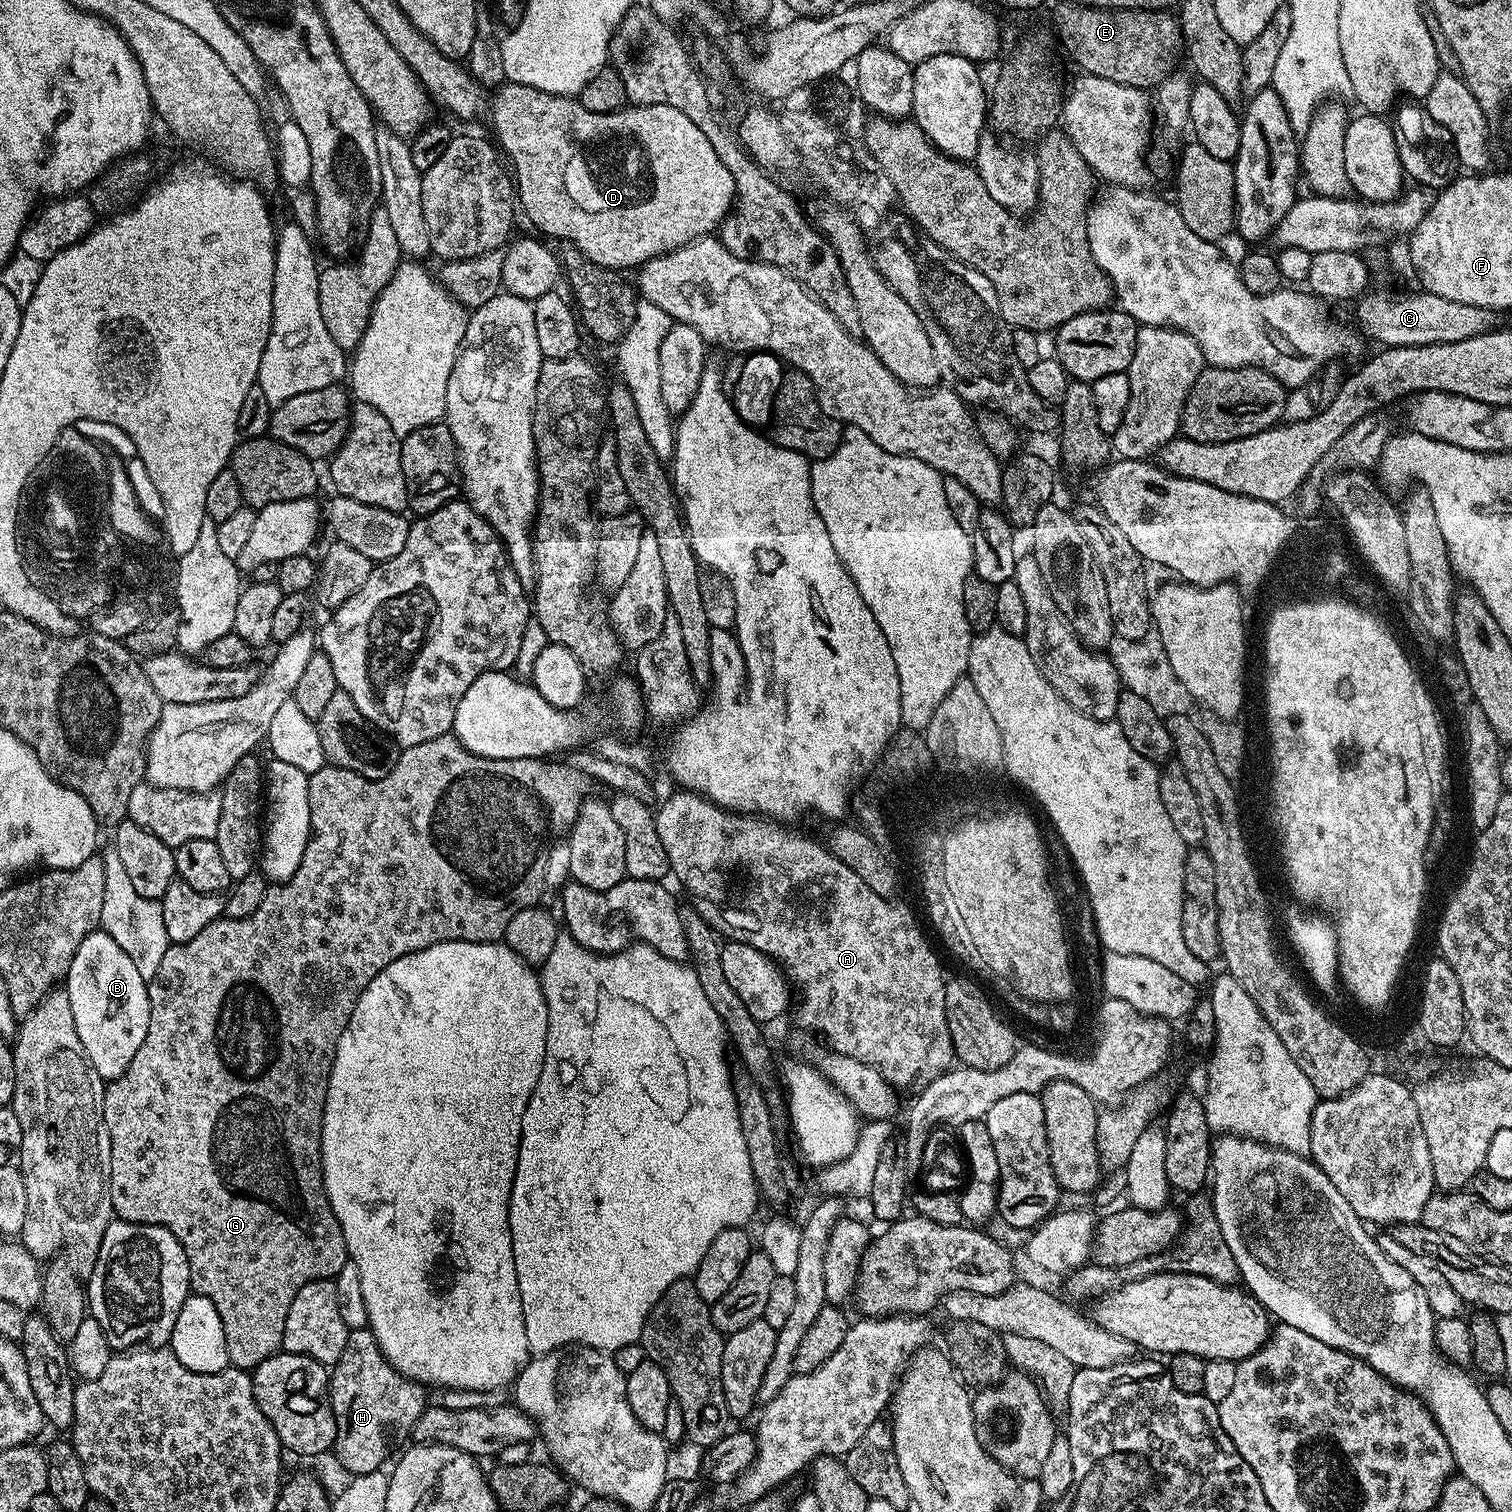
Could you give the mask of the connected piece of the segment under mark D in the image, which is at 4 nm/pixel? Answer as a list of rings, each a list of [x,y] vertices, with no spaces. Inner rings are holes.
[[[511,82],[499,85],[494,95],[494,140],[510,161],[522,212],[524,208],[529,222],[545,232],[540,234],[557,236],[560,242],[572,244],[598,266],[613,270],[639,269],[655,256],[673,252],[699,236],[715,233],[724,217],[733,211],[734,178],[722,166],[718,154],[714,154],[714,146],[710,146],[706,134],[682,110],[674,110],[674,106],[637,104],[598,114],[586,110],[579,99],[554,96],[534,90],[534,86]]]

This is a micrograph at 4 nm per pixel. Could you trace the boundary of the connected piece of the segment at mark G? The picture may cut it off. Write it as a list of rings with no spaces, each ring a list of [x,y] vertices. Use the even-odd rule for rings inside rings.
[[[455,735],[439,736],[430,738],[430,742],[418,742],[418,746],[410,746],[403,749],[390,774],[386,778],[371,780],[362,774],[354,774],[354,770],[339,768],[336,764],[326,763],[323,768],[309,775],[308,785],[310,786],[310,826],[312,833],[306,846],[306,854],[302,854],[302,862],[298,870],[290,879],[269,887],[264,893],[262,903],[254,914],[250,914],[241,920],[230,920],[221,918],[210,922],[202,934],[190,938],[185,944],[169,943],[166,954],[162,954],[162,963],[158,965],[158,974],[148,981],[148,997],[150,998],[150,1026],[146,1030],[146,1039],[142,1046],[138,1046],[138,1054],[130,1061],[130,1066],[116,1080],[107,1081],[104,1089],[104,1121],[106,1130],[110,1134],[110,1150],[112,1151],[112,1165],[110,1166],[110,1202],[113,1213],[119,1219],[135,1224],[160,1224],[168,1228],[178,1238],[178,1242],[186,1250],[186,1258],[190,1266],[191,1291],[197,1296],[210,1298],[218,1310],[218,1318],[222,1318],[222,1330],[226,1330],[226,1346],[228,1347],[228,1363],[233,1368],[241,1370],[254,1370],[266,1358],[270,1358],[275,1352],[281,1351],[284,1346],[284,1331],[286,1330],[286,1314],[290,1314],[290,1305],[294,1302],[294,1294],[306,1286],[311,1280],[330,1280],[342,1270],[342,1266],[349,1264],[348,1247],[346,1238],[342,1234],[342,1226],[338,1226],[338,1218],[334,1218],[334,1210],[330,1206],[330,1198],[326,1194],[324,1185],[324,1167],[320,1157],[320,1139],[322,1138],[322,1126],[324,1125],[324,1103],[326,1102],[326,1090],[330,1082],[330,1070],[336,1057],[338,1038],[342,1038],[342,1030],[346,1030],[346,1022],[350,1022],[350,1014],[354,1014],[354,1006],[358,1006],[358,998],[362,998],[362,990],[374,982],[378,973],[390,966],[398,958],[406,954],[414,954],[418,950],[428,948],[431,944],[441,944],[451,940],[465,940],[475,944],[491,944],[504,939],[504,931],[516,914],[524,907],[539,905],[541,903],[540,892],[545,891],[544,871],[546,870],[546,858],[550,847],[550,840],[544,838],[544,820],[540,820],[540,808],[536,808],[536,796],[532,796],[532,776],[540,780],[540,765],[543,763],[540,758],[518,758],[517,760],[491,760],[485,756],[479,756],[473,752],[467,752],[462,747]]]

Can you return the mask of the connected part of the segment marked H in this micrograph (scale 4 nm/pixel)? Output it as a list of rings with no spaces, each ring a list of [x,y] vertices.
[[[371,1328],[351,1329],[346,1338],[346,1350],[342,1358],[330,1368],[330,1395],[336,1419],[336,1460],[352,1476],[379,1472],[385,1467],[384,1455],[388,1452],[388,1432],[392,1436],[408,1436],[418,1418],[429,1407],[430,1400],[424,1397],[425,1385],[409,1380],[382,1354]]]

